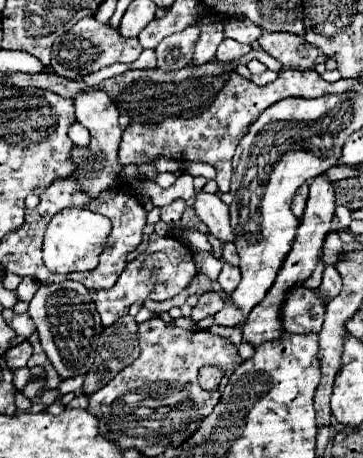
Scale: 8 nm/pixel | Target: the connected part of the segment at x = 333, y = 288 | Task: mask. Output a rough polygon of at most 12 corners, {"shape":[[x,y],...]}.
{"shape":[[333,265],[323,271],[321,291],[333,299],[341,291],[341,275]]}

